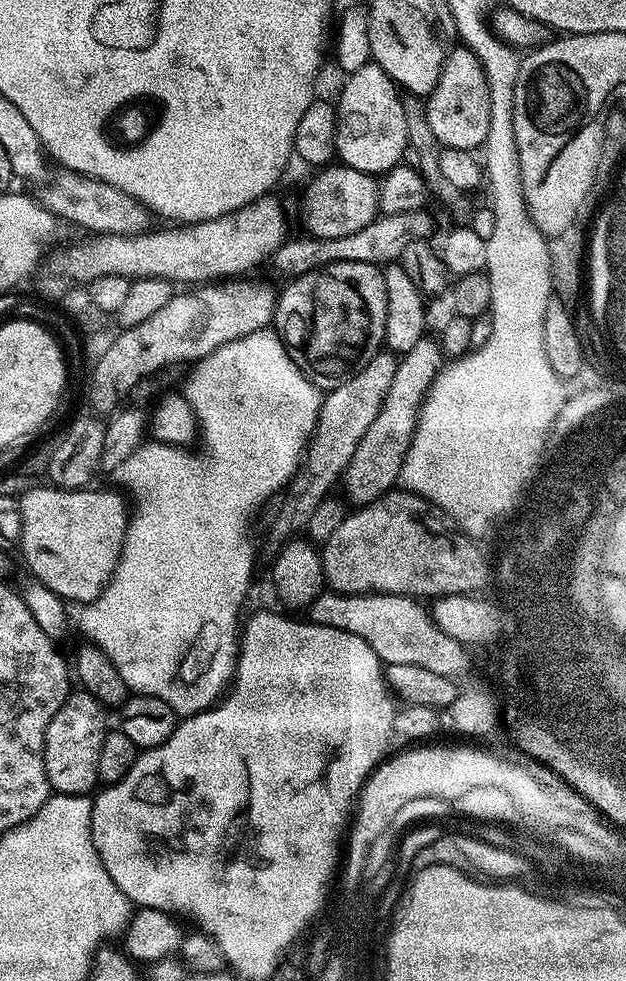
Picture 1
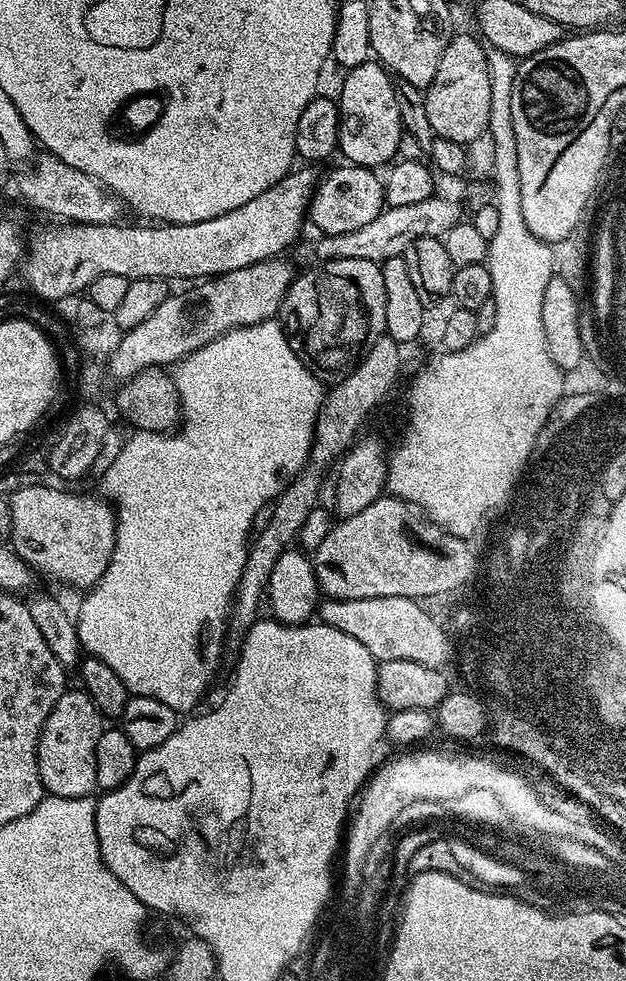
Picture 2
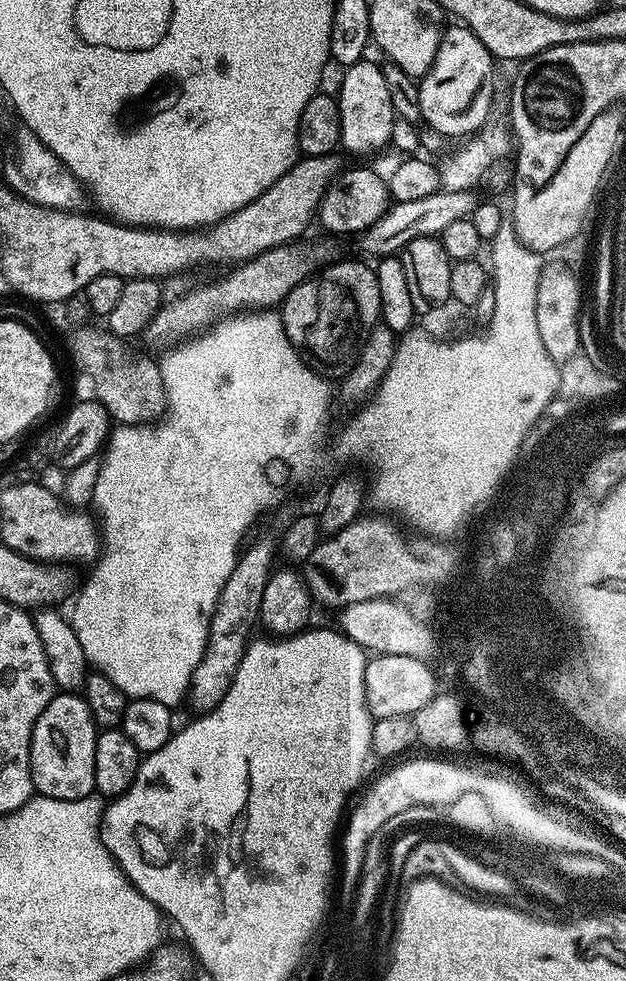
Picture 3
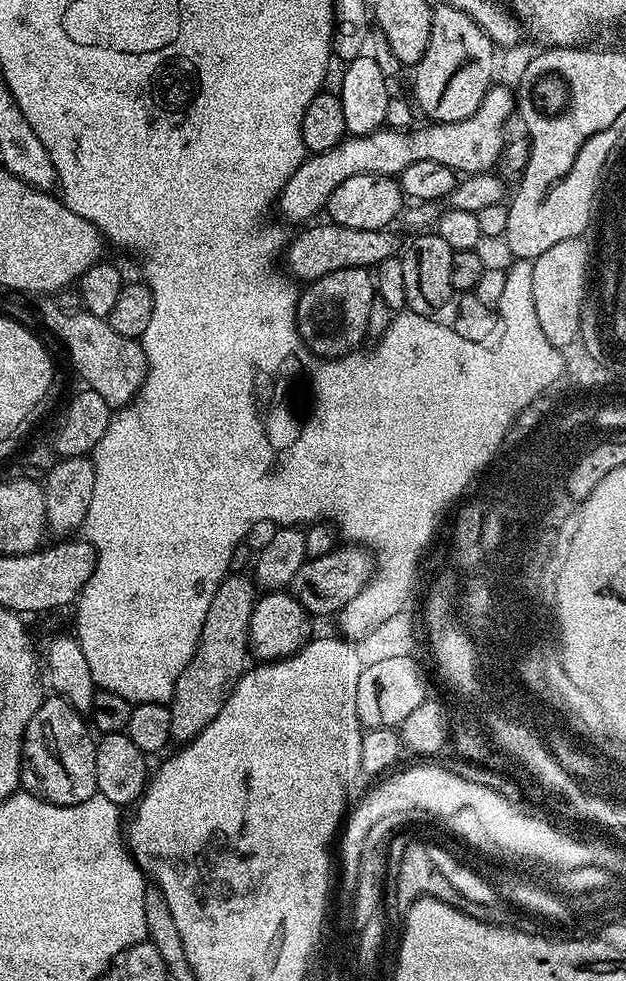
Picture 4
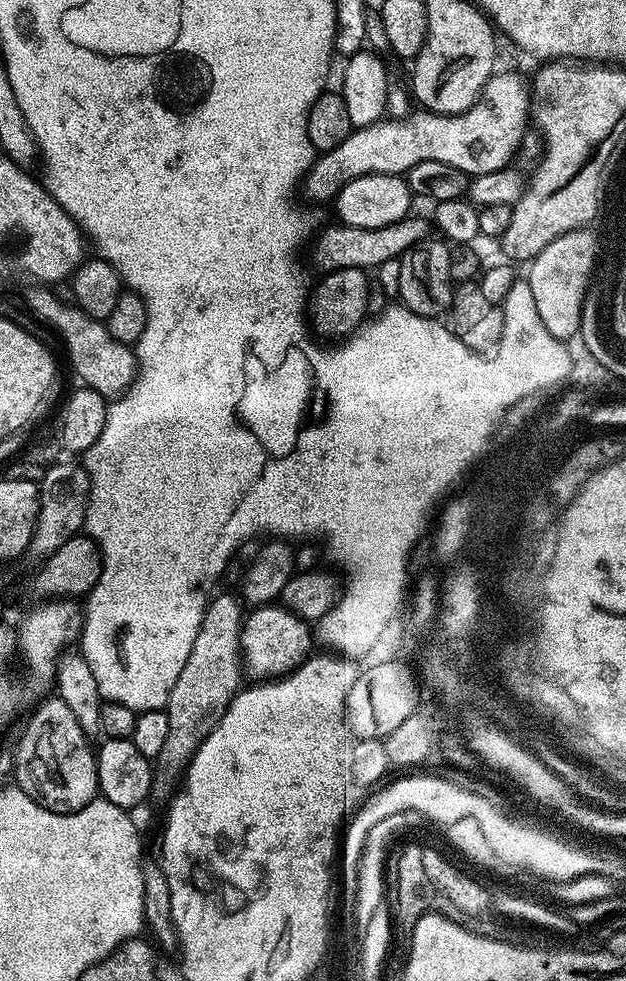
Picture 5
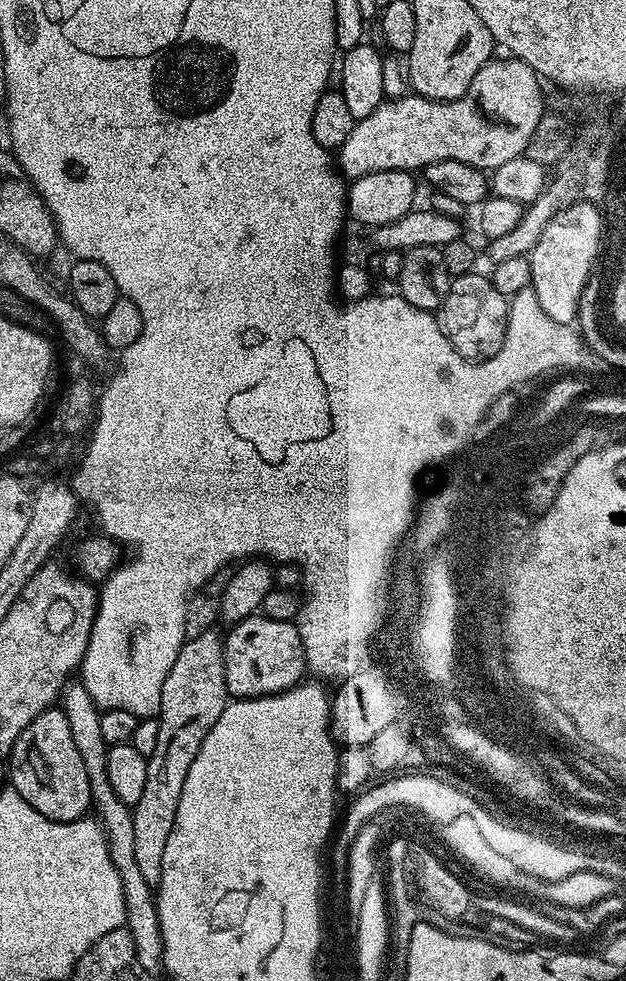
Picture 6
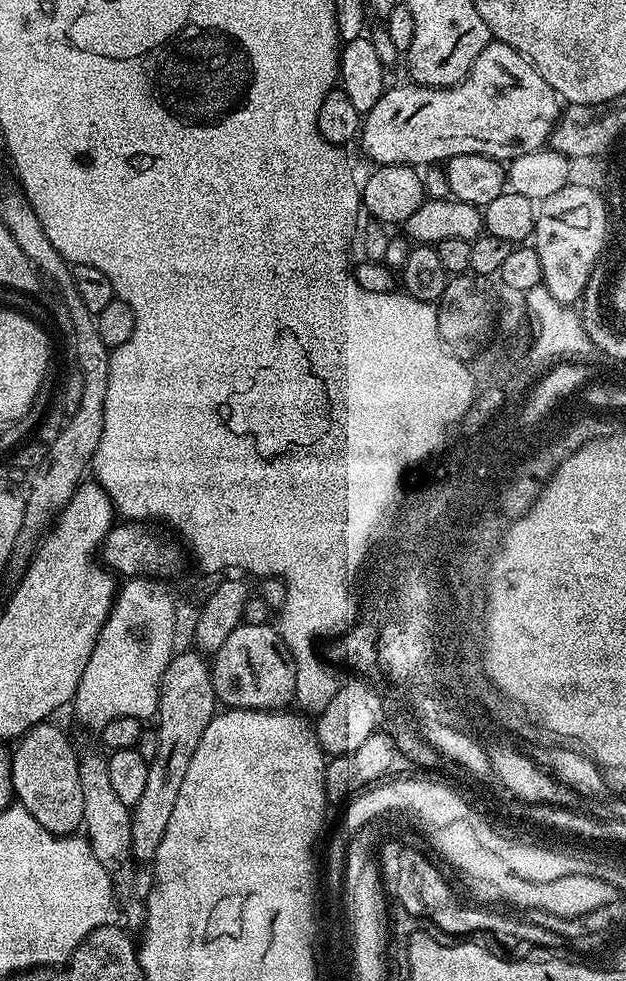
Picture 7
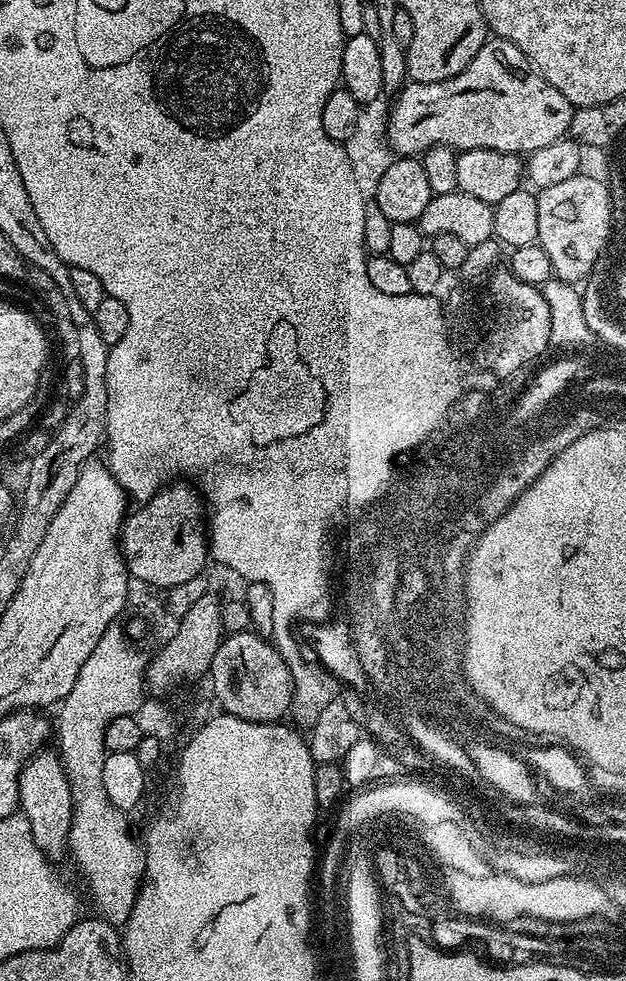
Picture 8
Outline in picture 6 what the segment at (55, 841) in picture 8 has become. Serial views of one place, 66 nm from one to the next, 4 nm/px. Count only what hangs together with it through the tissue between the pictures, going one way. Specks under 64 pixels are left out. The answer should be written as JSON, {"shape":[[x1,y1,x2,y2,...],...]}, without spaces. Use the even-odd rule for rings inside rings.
{"shape":[[59,706,47,708,14,742,12,755,6,761,10,786,38,814,54,822,74,822,85,819,92,808,92,791,74,738,70,738,70,722,66,722,64,709]]}

